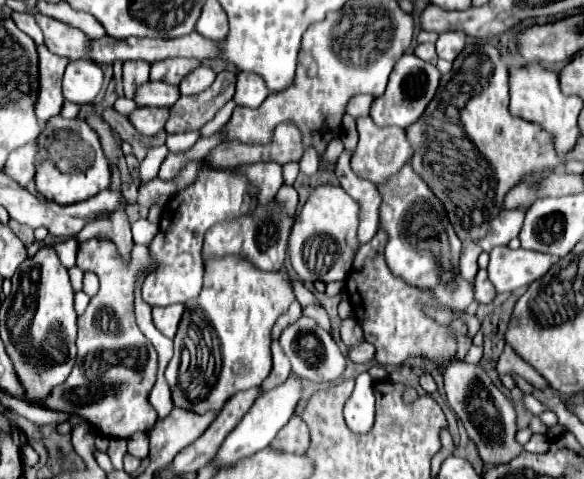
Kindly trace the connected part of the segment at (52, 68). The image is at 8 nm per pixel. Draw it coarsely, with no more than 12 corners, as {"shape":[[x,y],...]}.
{"shape":[[38,47],[40,93],[36,117],[40,123],[60,115],[64,95],[60,81],[66,57]]}

